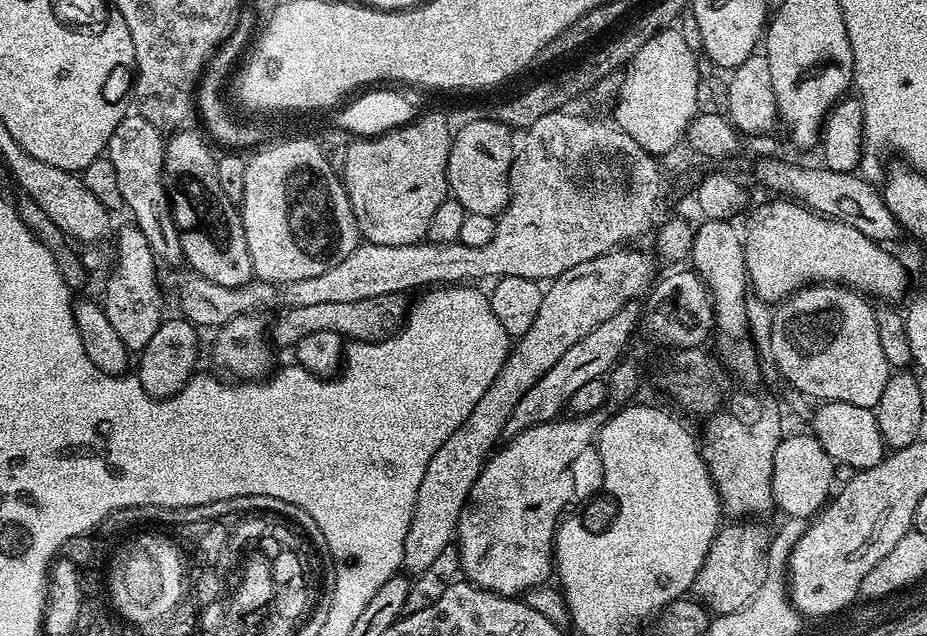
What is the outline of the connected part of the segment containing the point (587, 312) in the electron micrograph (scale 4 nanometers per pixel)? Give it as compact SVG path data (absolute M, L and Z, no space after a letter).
M621 246L598 258L590 258L590 262L566 270L566 274L557 276L544 288L542 306L538 306L534 326L511 345L498 378L490 382L486 394L478 398L478 406L470 410L462 426L438 446L434 458L430 458L426 466L426 474L422 474L422 486L418 486L418 498L414 502L414 514L404 543L403 567L409 568L409 573L424 572L426 566L453 543L464 503L468 501L484 463L501 443L504 427L514 406L518 406L518 398L522 398L522 394L526 394L526 390L530 390L530 386L534 386L534 382L538 382L538 378L542 378L542 374L546 374L546 370L550 370L550 366L578 342L578 338L586 338L594 326L602 326L614 310L622 310L627 300L635 299L640 294L638 292L643 293L653 283L657 272L651 258L644 252L628 250Z

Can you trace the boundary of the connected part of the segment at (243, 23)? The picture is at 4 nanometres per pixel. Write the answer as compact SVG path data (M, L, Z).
M241 11L239 22L236 24L235 30L231 32L230 38L224 41L223 44L217 48L211 59L208 60L207 66L204 68L203 74L200 76L200 81L197 84L197 115L200 123L202 122L205 128L203 128L203 131L214 144L216 142L218 145L222 146L221 149L224 150L242 152L245 151L244 148L253 147L252 149L255 149L261 147L266 138L266 123L262 117L258 116L252 118L250 122L246 120L237 121L232 116L221 92L226 84L228 65L232 63L235 65L237 60L243 55L247 44L253 37L255 28L255 15L253 11Z

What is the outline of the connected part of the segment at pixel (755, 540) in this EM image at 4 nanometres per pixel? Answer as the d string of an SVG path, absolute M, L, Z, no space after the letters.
M750 520L729 524L717 531L692 587L693 595L715 615L732 613L749 604L766 572L769 531Z

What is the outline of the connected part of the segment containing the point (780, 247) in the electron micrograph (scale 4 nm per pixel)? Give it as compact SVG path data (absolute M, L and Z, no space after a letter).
M776 198L773 204L764 204L761 208L753 207L751 209L752 217L748 220L748 229L743 229L742 239L744 241L744 261L746 262L746 270L748 271L748 283L751 291L761 300L767 302L779 302L785 300L786 297L797 292L800 288L807 288L809 284L838 284L845 288L851 288L852 291L863 294L865 297L873 298L877 296L880 302L896 302L896 299L903 294L908 288L908 272L904 269L904 264L892 252L887 252L885 245L878 240L866 238L866 234L862 234L862 230L854 230L854 226L850 226L841 220L832 220L829 216L822 216L818 212L812 211L811 208L805 207L799 202L795 202L790 198Z

